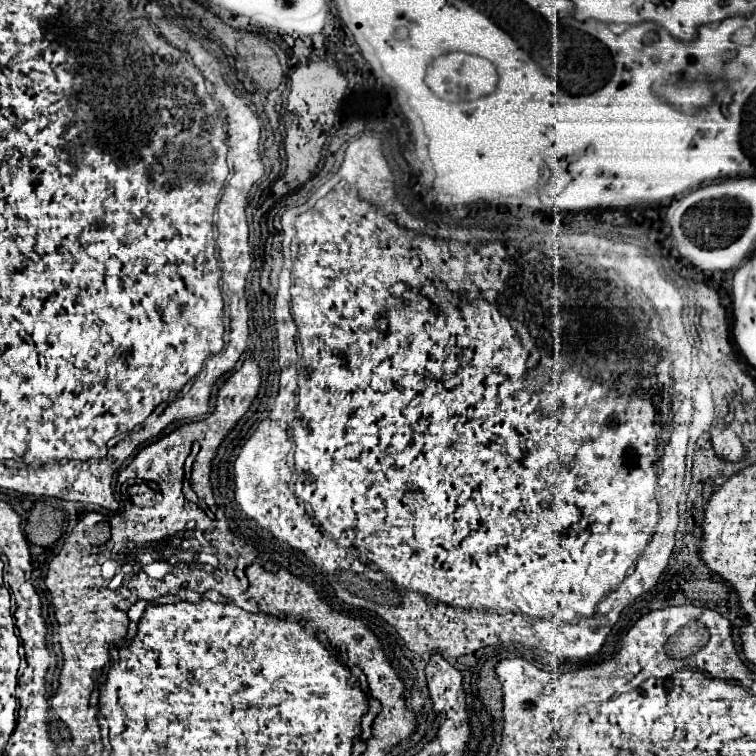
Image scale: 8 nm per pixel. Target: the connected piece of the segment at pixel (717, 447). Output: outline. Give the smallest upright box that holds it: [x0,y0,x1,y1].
[710,427,744,461]

